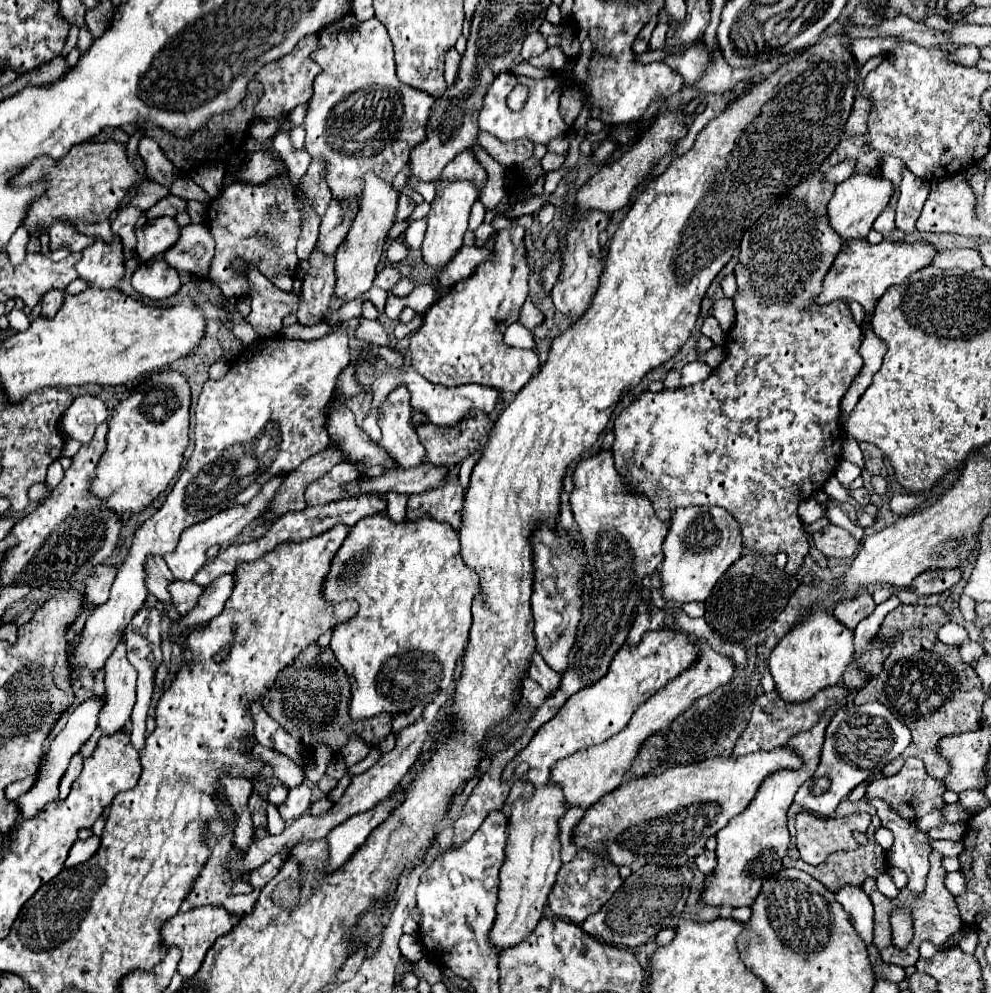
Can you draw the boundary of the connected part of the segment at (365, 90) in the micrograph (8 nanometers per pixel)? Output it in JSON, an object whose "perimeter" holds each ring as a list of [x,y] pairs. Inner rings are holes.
{"perimeter":[[[349,13],[331,27],[325,27],[319,33],[319,47],[311,57],[321,65],[321,73],[315,79],[313,97],[303,123],[307,131],[305,149],[313,159],[325,161],[325,179],[333,191],[333,197],[349,203],[351,197],[361,197],[363,175],[367,171],[375,171],[381,179],[391,183],[393,177],[407,165],[411,149],[425,139],[427,119],[435,99],[419,89],[407,87],[397,79],[391,39],[383,23],[375,17],[359,21],[353,13]]]}

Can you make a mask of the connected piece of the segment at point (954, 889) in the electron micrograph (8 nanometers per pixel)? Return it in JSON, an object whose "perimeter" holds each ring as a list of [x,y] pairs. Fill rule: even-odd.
{"perimeter":[[[945,873],[945,887],[957,897],[959,893],[963,893],[965,889],[965,879],[961,873]]]}

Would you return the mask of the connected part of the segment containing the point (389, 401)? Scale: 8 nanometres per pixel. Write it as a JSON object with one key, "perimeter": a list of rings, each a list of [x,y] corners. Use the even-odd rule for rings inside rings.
{"perimeter":[[[397,387],[391,395],[387,395],[379,409],[377,423],[383,431],[379,445],[389,451],[399,469],[409,469],[423,463],[425,449],[419,443],[415,427],[411,427],[411,405],[405,387]]]}

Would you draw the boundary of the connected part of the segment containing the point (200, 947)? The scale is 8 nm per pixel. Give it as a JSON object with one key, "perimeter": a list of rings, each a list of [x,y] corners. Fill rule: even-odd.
{"perimeter":[[[195,907],[195,909],[189,909],[187,913],[177,913],[173,919],[169,919],[163,929],[161,929],[161,935],[163,935],[163,945],[165,947],[179,947],[183,951],[183,957],[179,961],[179,967],[177,971],[183,975],[183,977],[193,977],[203,959],[205,959],[205,953],[207,949],[215,943],[217,937],[229,933],[237,923],[239,923],[239,915],[231,915],[225,907]]]}

